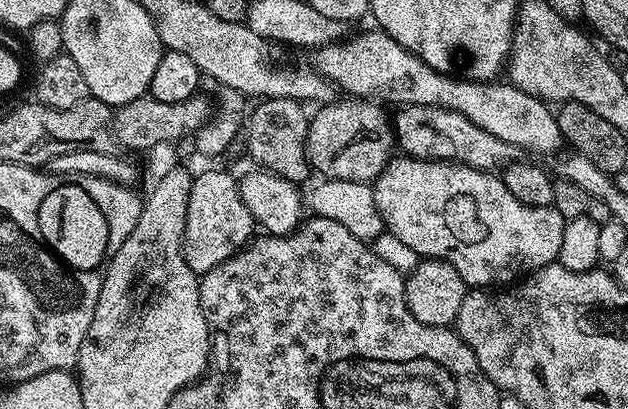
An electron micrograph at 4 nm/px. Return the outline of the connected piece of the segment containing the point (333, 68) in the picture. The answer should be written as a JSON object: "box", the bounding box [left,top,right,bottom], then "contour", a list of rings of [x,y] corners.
{"box":[315,29,564,153],"contour":[[[379,29],[371,30],[356,37],[345,38],[339,43],[331,43],[315,52],[316,69],[339,90],[342,88],[357,98],[392,103],[394,107],[426,105],[462,113],[468,121],[474,122],[474,125],[491,136],[522,151],[552,153],[563,148],[564,142],[555,112],[545,100],[518,90],[504,81],[482,83],[432,70],[389,34]]]}

